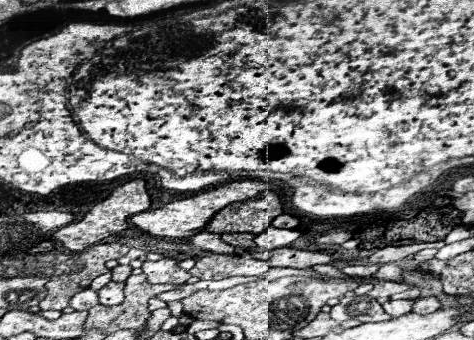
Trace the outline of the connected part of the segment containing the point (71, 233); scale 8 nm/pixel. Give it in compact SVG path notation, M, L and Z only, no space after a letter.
M138 177L138 179L130 179L130 181L126 181L124 185L116 187L104 201L96 203L96 205L84 215L84 219L74 221L74 223L62 227L60 231L56 231L56 233L54 233L54 239L62 241L64 247L68 247L70 251L84 251L84 249L88 249L90 245L96 245L96 243L104 241L106 237L124 231L124 229L128 227L128 219L130 219L132 215L136 215L136 213L148 211L148 209L150 209L150 203L152 203L152 199L150 199L150 195L148 195L146 181L140 179L140 177Z

